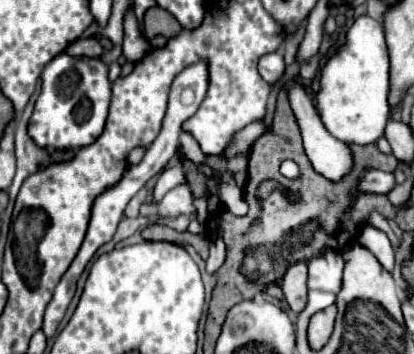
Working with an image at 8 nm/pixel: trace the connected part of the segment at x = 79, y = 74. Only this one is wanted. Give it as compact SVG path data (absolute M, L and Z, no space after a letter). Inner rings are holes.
M67 53L57 55L45 65L41 73L41 93L35 101L31 115L31 125L27 129L29 137L41 149L77 149L93 143L101 135L107 109L111 99L111 83L107 79L107 65L99 59L71 57Z

